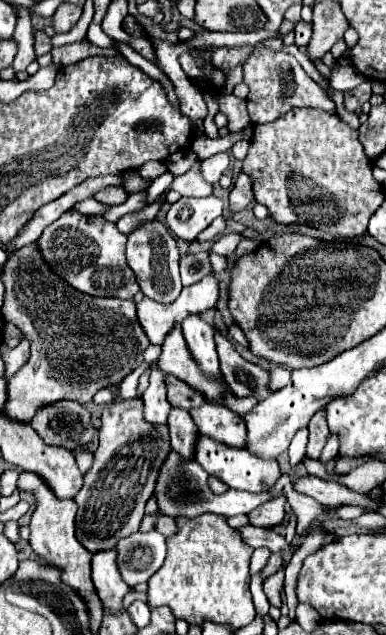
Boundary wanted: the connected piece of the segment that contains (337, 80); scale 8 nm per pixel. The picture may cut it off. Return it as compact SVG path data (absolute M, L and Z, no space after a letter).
M336 59L336 66L330 67L329 70L331 74L329 83L331 89L333 89L328 94L329 98L331 98L331 94L335 91L346 93L353 90L365 79L355 68L349 64L342 64L339 59Z

